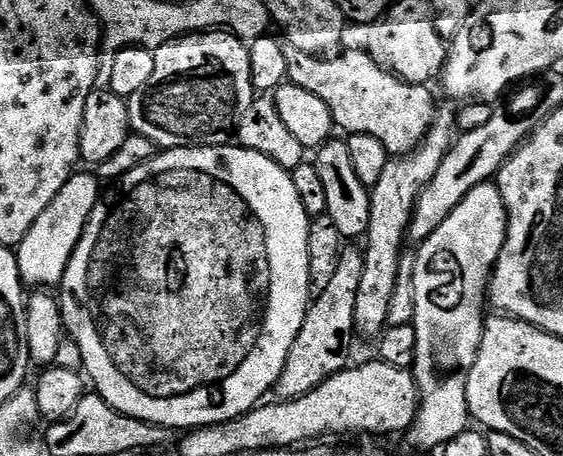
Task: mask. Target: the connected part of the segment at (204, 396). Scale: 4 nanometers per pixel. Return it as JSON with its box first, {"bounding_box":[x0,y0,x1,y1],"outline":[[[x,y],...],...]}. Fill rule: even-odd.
{"bounding_box":[57,146,312,430],"outline":[[[238,146],[168,148],[160,151],[149,162],[129,170],[129,174],[108,188],[111,189],[108,192],[106,189],[95,204],[57,292],[59,308],[63,311],[64,329],[79,347],[79,356],[87,367],[86,375],[89,380],[91,375],[95,383],[94,391],[118,412],[176,430],[224,424],[227,420],[235,420],[250,412],[264,399],[262,396],[266,392],[270,393],[274,389],[279,375],[285,370],[289,350],[305,322],[309,301],[312,299],[309,282],[311,220],[305,206],[301,206],[291,172],[265,158],[265,154]]]}

